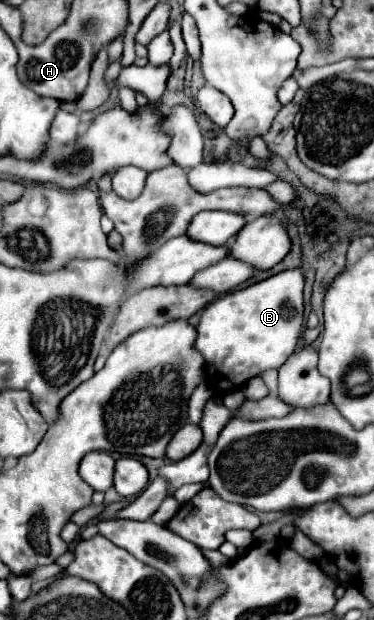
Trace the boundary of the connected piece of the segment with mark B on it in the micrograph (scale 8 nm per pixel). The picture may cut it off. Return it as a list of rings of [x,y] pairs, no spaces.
[[[299,268],[283,270],[247,288],[227,292],[203,308],[195,348],[207,364],[209,384],[217,392],[233,390],[269,368],[279,368],[293,354],[303,332],[303,284]]]

